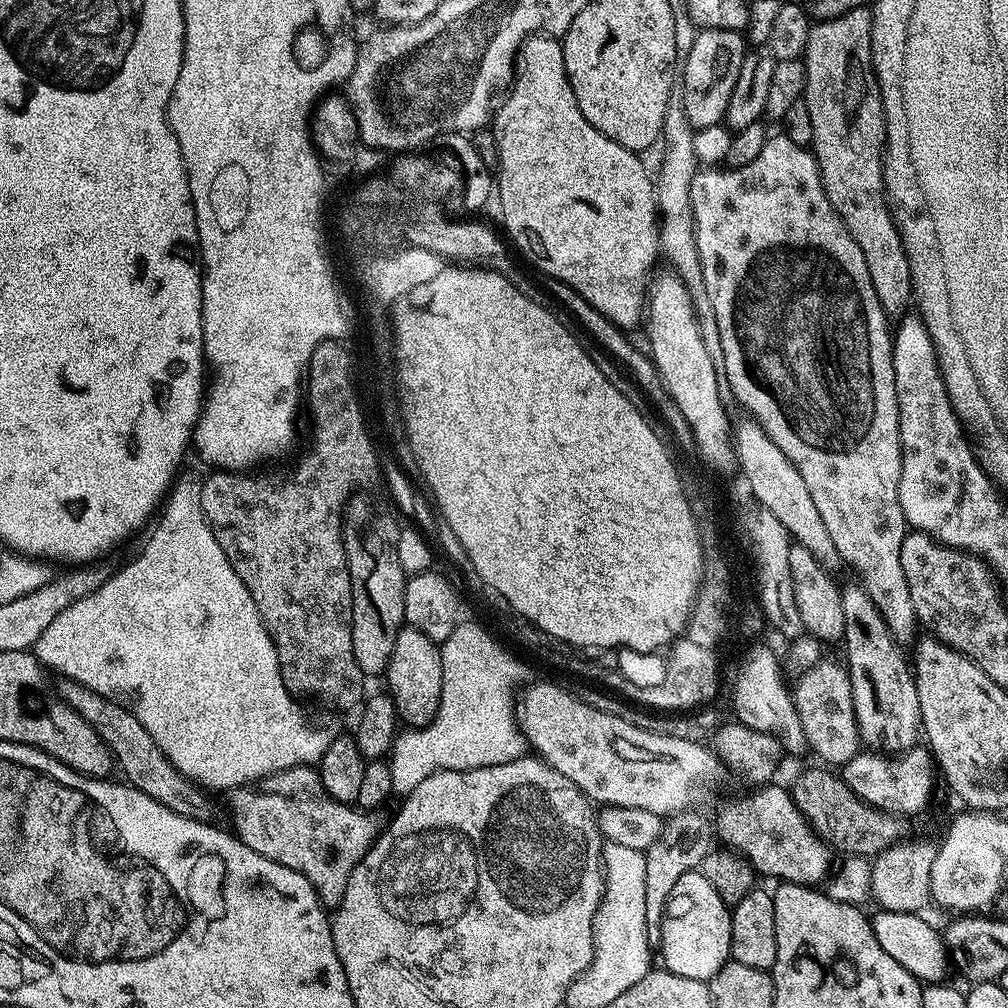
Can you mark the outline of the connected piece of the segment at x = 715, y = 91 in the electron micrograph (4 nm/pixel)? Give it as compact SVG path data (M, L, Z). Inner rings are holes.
M705 28L697 31L688 53L683 53L684 81L679 81L678 100L682 105L684 117L693 129L709 128L721 123L734 90L734 82L738 82L738 70L742 70L742 62L746 55L746 40L740 32L731 32L721 28Z

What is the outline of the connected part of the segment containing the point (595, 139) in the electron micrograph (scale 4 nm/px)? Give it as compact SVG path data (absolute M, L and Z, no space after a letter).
M555 35L528 37L518 53L518 64L512 93L494 112L500 159L498 200L500 196L504 228L512 235L513 242L528 252L529 258L545 272L545 277L568 284L619 329L629 330L639 324L641 327L650 296L648 275L656 264L656 256L658 260L661 255L653 177L644 169L637 153L618 146L618 142L606 138L606 134L586 122L568 81L563 43Z

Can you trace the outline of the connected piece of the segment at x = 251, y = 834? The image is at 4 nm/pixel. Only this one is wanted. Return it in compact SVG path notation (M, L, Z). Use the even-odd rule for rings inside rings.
M312 766L287 768L263 776L251 784L241 784L239 788L227 789L228 808L232 811L231 831L243 844L250 846L258 854L302 874L314 886L325 909L339 908L346 894L350 874L360 864L360 859L370 851L376 842L378 827L375 815L352 804L338 802L324 789L319 771Z

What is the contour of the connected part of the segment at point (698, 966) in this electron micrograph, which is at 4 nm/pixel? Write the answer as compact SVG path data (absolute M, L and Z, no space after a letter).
M690 870L674 882L674 890L670 890L670 898L664 907L664 921L660 927L660 956L664 959L663 967L669 972L678 974L682 978L694 978L705 982L712 979L722 966L727 964L732 955L732 914L729 905L724 903L724 899L706 882L703 872Z

